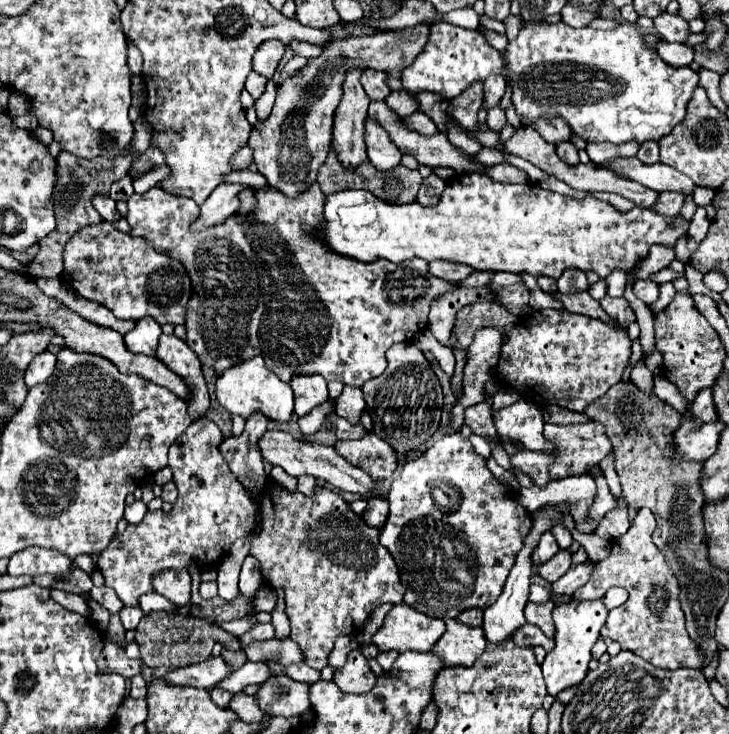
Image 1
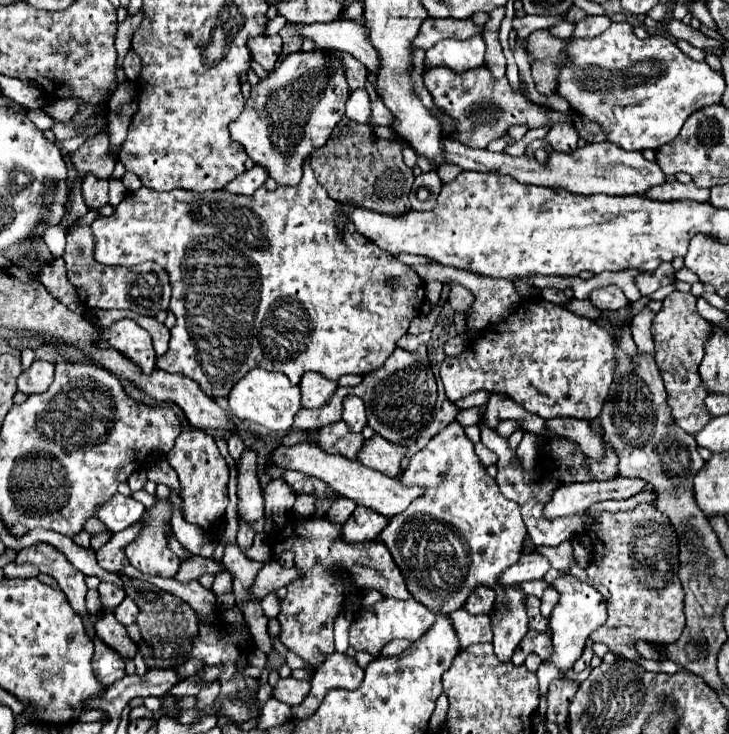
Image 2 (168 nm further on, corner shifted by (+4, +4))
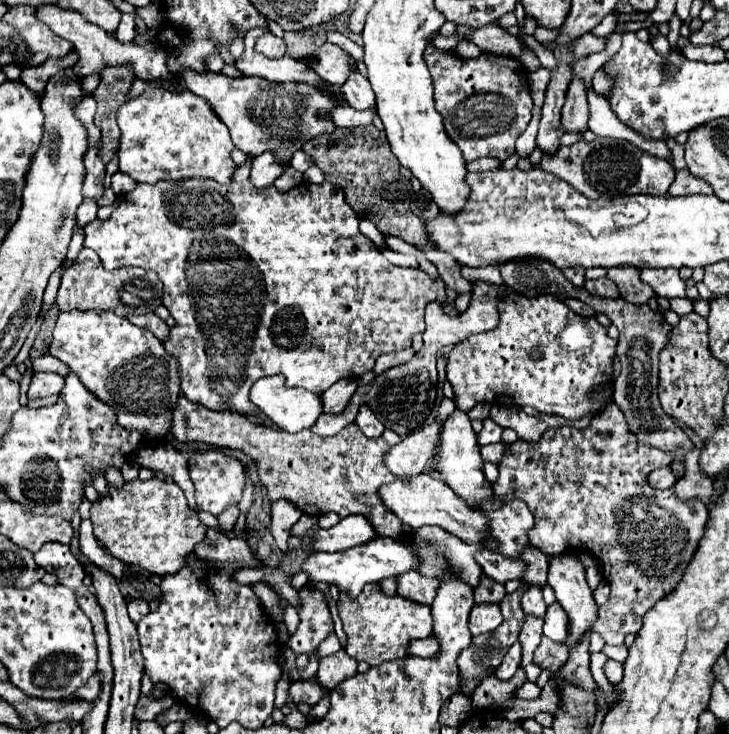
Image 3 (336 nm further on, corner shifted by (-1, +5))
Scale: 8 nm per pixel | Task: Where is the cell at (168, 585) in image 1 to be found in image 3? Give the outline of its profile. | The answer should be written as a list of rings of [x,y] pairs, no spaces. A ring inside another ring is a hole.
[[[151,478],[147,482],[135,480],[125,484],[123,490],[109,488],[109,492],[109,498],[101,498],[99,504],[91,506],[95,538],[107,546],[111,556],[137,564],[151,574],[167,576],[179,572],[185,566],[185,556],[203,540],[207,530],[189,508],[183,490],[177,484]]]

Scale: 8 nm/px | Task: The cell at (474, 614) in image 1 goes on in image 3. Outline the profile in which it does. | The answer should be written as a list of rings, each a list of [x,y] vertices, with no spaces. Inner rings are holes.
[[[483,576],[479,588],[475,588],[475,604],[499,604],[503,596],[505,596],[505,586],[491,580],[489,576]]]

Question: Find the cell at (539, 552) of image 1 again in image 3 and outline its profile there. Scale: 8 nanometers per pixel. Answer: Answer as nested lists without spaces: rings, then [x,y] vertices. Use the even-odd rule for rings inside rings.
[[[611,404],[611,406],[607,406],[603,412],[599,412],[599,416],[595,416],[595,418],[591,420],[591,424],[589,424],[587,428],[583,428],[583,430],[567,428],[567,426],[565,426],[565,428],[553,428],[553,430],[547,430],[547,432],[541,436],[539,442],[529,444],[529,446],[527,446],[527,444],[529,444],[529,442],[525,442],[525,440],[517,440],[517,442],[511,442],[511,444],[503,444],[503,446],[505,446],[505,454],[503,454],[503,460],[499,462],[499,478],[497,478],[497,482],[493,482],[493,492],[495,492],[495,496],[499,496],[499,498],[501,498],[501,496],[507,496],[507,498],[515,496],[515,498],[523,500],[523,502],[529,506],[529,510],[531,510],[533,516],[535,516],[535,526],[529,530],[529,542],[535,544],[539,550],[543,550],[547,556],[555,556],[555,554],[563,554],[563,552],[571,552],[571,550],[587,550],[587,552],[595,554],[597,558],[601,558],[601,564],[603,564],[603,580],[611,586],[611,594],[609,594],[609,602],[605,602],[605,604],[599,608],[599,610],[601,610],[601,612],[599,612],[599,618],[601,618],[601,620],[595,624],[593,630],[603,636],[605,644],[615,644],[615,646],[617,646],[617,644],[623,644],[623,640],[625,640],[627,634],[637,634],[637,632],[641,630],[641,626],[643,626],[643,616],[655,606],[655,602],[663,600],[667,594],[671,594],[671,592],[677,588],[677,584],[679,584],[679,580],[681,580],[685,568],[687,568],[689,562],[691,562],[691,556],[693,556],[695,550],[697,550],[699,540],[703,538],[705,524],[707,524],[707,518],[709,518],[707,506],[701,504],[701,502],[697,502],[697,500],[695,500],[695,502],[679,502],[671,490],[655,490],[655,488],[647,486],[647,474],[649,474],[651,470],[655,470],[655,468],[669,466],[669,464],[671,464],[671,458],[669,458],[665,452],[657,450],[657,448],[635,444],[635,438],[631,436],[631,432],[627,432],[627,422],[623,420],[623,412],[619,412],[619,408],[617,408],[615,404]]]

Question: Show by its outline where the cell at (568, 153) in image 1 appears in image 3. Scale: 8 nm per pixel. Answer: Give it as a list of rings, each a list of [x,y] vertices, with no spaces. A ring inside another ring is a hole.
[[[573,76],[569,90],[567,90],[567,100],[561,110],[561,124],[565,132],[577,132],[583,134],[587,130],[587,120],[589,120],[589,110],[587,110],[587,96],[583,82]]]

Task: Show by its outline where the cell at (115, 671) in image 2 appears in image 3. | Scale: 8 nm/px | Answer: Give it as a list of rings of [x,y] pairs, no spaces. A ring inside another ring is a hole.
[[[95,672],[87,680],[87,684],[83,688],[79,688],[79,692],[73,692],[71,696],[83,696],[87,700],[95,700],[99,696],[99,692],[101,692],[101,676],[99,676],[99,672]]]

